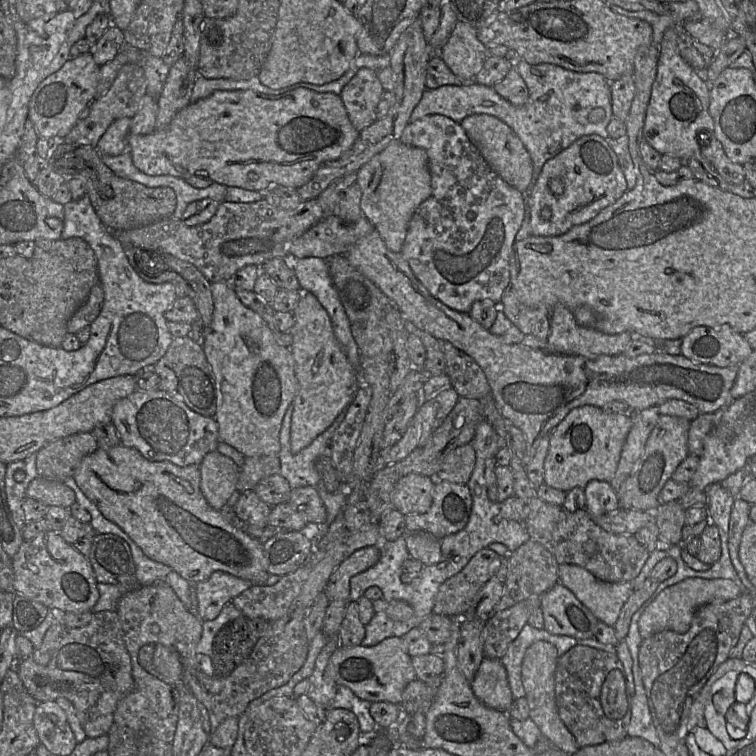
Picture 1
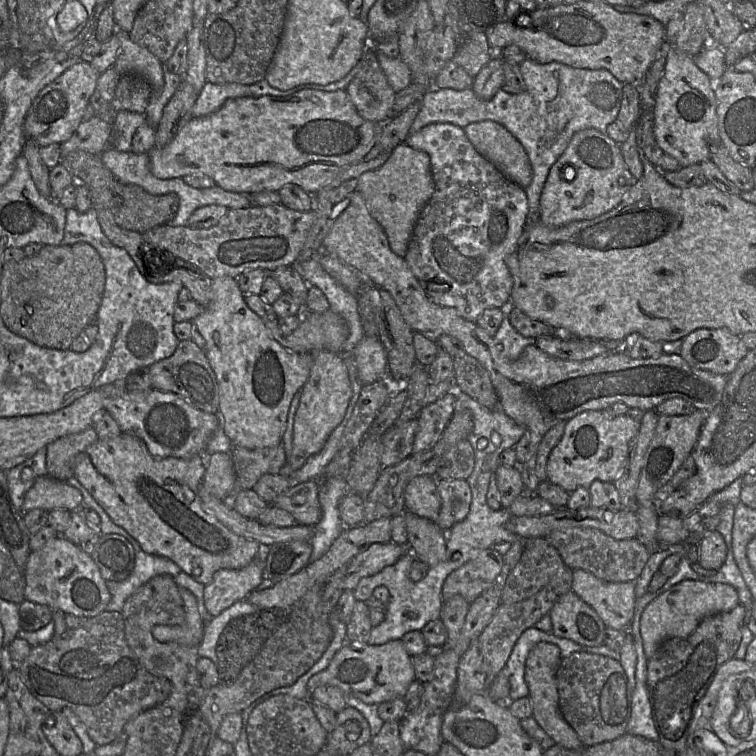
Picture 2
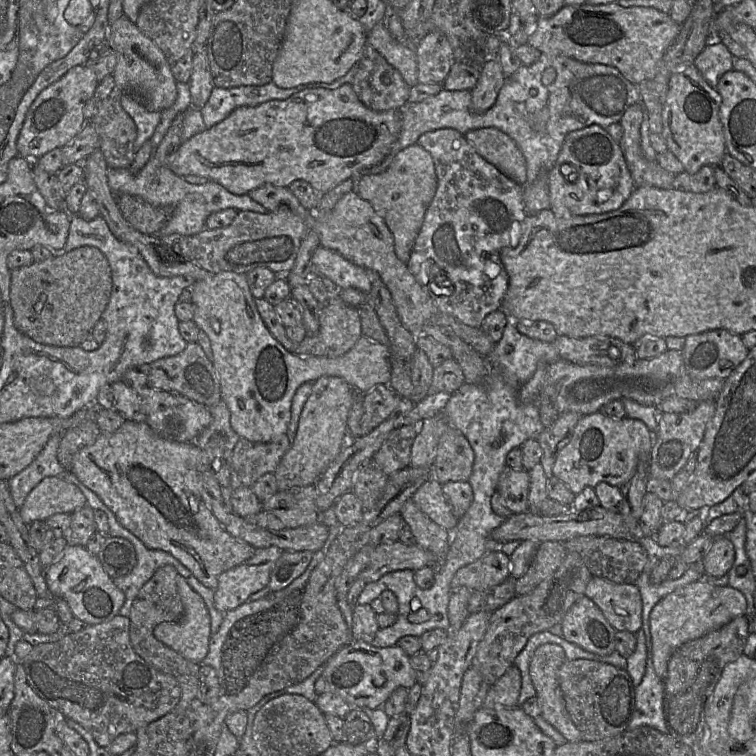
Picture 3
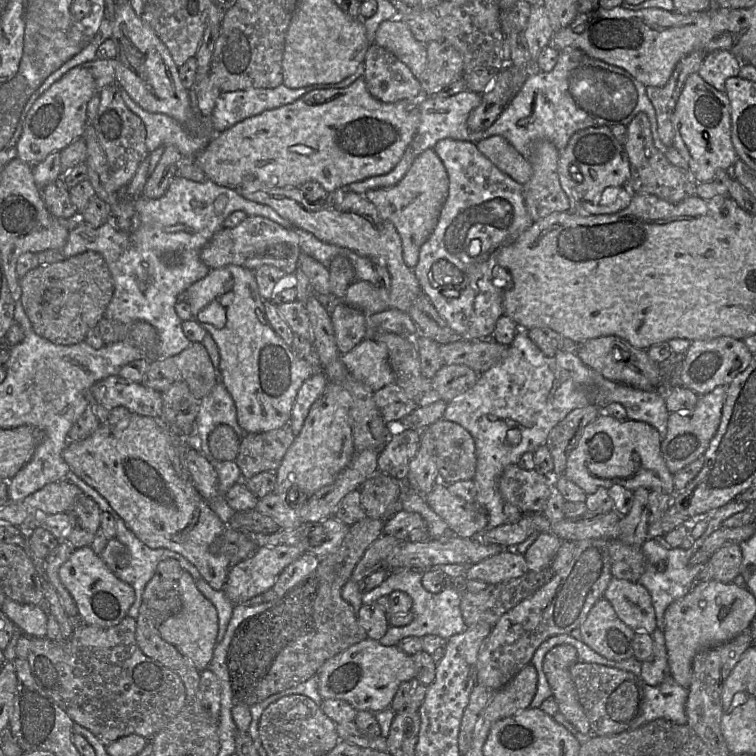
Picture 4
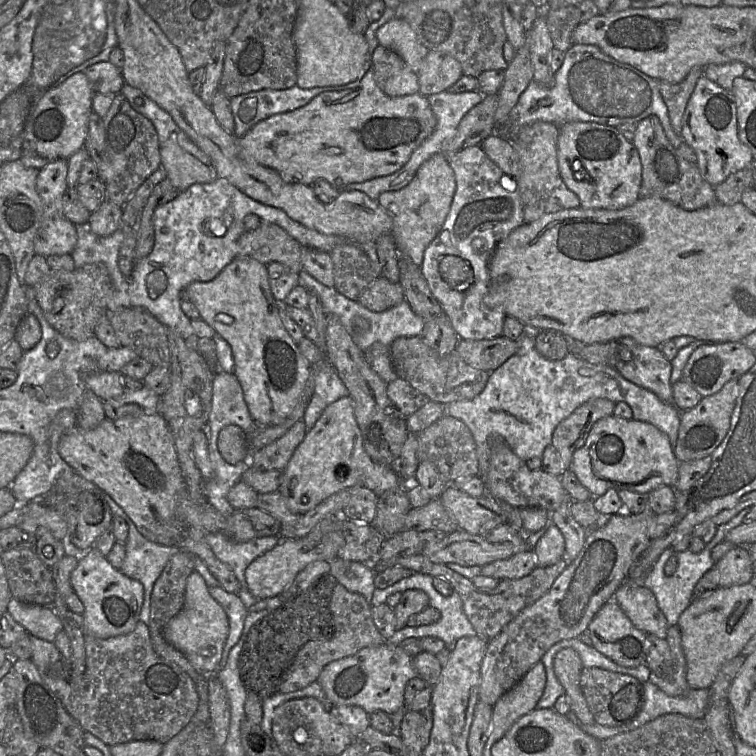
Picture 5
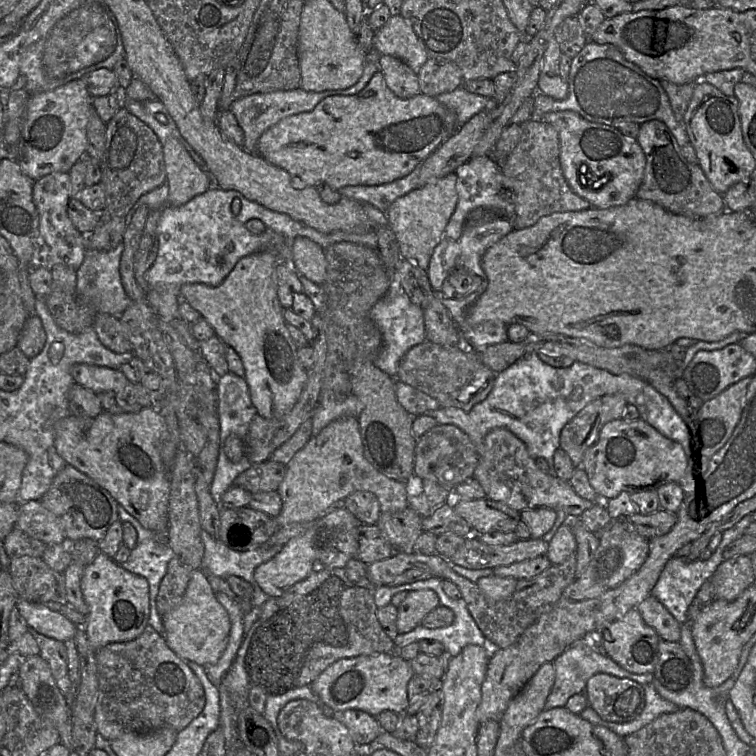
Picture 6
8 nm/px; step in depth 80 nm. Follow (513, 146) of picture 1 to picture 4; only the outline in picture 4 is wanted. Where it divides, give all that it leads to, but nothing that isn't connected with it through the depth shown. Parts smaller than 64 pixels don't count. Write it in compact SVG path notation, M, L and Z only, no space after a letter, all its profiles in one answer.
M493 135L476 143L477 149L499 170L520 185L532 176L530 162L520 155L502 136Z

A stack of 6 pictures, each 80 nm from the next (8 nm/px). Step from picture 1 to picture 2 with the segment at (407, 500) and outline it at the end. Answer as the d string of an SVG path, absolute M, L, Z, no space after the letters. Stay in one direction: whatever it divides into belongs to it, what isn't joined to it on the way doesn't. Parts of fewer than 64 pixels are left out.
M430 476L410 480L404 491L405 511L434 522L441 507L437 484L438 479Z

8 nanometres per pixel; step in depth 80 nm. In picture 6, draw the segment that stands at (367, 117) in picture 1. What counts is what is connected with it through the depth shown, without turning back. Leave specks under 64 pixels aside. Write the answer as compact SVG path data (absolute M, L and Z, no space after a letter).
M381 55L378 66L387 87L400 98L411 98L420 92L418 75L401 59Z

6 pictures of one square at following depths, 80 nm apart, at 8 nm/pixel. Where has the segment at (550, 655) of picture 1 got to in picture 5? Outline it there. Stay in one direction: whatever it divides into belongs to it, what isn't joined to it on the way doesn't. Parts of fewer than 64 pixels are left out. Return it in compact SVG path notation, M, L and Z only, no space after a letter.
M572 648L561 649L554 657L553 669L565 690L571 711L582 724L588 725L594 723L594 719L580 686L582 668L580 657Z

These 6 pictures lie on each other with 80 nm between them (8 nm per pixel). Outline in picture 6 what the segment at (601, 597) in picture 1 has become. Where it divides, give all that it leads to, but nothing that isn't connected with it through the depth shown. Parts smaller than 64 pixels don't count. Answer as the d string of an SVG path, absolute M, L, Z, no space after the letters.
M647 596L635 609L662 640L679 643L682 624L678 623L655 597Z

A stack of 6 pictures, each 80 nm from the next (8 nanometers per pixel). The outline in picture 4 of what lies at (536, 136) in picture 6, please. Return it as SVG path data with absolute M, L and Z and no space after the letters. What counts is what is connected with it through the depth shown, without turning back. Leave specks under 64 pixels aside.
M548 140L536 141L530 147L528 161L532 176L522 185L522 194L532 222L571 208L559 182L558 159L559 150Z

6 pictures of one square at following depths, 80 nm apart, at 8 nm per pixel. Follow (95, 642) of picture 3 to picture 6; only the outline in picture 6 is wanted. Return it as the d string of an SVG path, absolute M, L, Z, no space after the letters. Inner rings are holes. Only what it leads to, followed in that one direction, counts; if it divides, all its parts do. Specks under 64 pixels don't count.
M149 625L134 640L100 647L95 659L99 688L94 717L98 734L106 740L112 741L128 732L148 733L164 727L179 732L205 707L200 680ZM34 629L29 632L39 646L39 656L48 664L56 684L63 695L68 694L70 680L67 669L67 652L64 642L46 637Z

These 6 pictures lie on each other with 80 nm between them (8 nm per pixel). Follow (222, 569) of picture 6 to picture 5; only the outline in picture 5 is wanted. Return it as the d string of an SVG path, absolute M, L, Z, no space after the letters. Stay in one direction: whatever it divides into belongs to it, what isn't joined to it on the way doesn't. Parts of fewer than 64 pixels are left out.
M222 532L208 533L205 540L216 558L233 570L241 586L238 596L242 601L251 597L245 580L246 568L256 558L281 542L279 536L265 536L244 543L235 543Z

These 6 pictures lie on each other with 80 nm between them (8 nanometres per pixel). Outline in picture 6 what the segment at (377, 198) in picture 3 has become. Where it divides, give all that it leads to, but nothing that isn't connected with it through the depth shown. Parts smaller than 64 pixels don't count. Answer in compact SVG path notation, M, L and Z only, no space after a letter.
M456 173L435 179L397 198L386 211L388 225L396 234L403 259L414 262L421 269L428 269L433 251L440 243L456 209L457 179Z

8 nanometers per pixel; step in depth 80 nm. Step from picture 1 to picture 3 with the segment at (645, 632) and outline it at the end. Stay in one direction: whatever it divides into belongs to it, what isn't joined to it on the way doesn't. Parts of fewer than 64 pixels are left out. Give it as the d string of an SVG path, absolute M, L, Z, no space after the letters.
M697 581L666 595L653 607L649 617L652 663L657 676L664 681L668 662L680 646L720 628L738 616L746 615L746 609L745 596L730 586L715 586Z

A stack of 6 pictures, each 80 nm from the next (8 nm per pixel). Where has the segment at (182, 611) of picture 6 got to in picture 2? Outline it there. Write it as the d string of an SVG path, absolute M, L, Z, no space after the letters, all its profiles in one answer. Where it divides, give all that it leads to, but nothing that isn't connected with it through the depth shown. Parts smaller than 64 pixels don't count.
M180 588L179 591L184 603L185 622L175 626L156 625L152 628L152 635L160 642L198 647L205 624L199 613L196 597L186 588Z

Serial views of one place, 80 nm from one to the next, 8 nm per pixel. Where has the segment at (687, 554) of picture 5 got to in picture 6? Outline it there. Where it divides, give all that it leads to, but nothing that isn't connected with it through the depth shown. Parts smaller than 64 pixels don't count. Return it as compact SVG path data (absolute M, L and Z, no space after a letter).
M745 516L733 527L725 530L721 534L721 543L714 553L707 560L689 561L686 558L671 557L666 563L664 569L655 581L650 594L655 597L667 611L677 620L678 623L683 624L688 622L687 611L696 596L700 587L707 581L711 580L717 567L724 561L723 551L733 541L738 540L745 535L746 528L753 522L751 516Z

